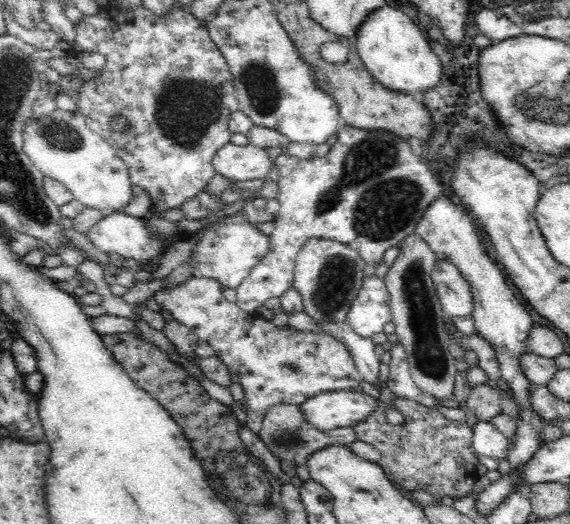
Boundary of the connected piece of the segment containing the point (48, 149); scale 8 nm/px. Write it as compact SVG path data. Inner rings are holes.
M57 108L52 114L29 118L23 128L23 150L31 162L44 174L63 184L87 208L98 210L103 216L123 213L133 200L133 184L129 178L129 169L125 161L117 156L115 149L97 133L93 132L76 108L65 111Z

